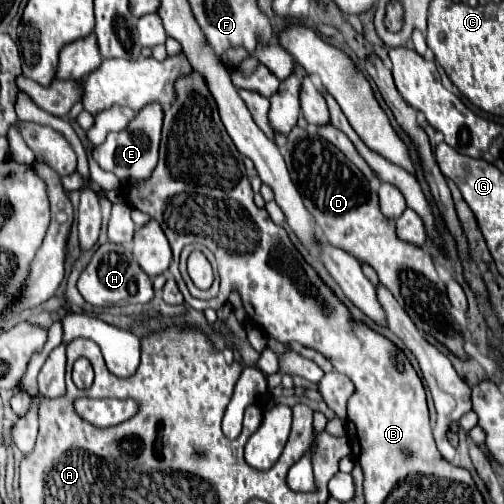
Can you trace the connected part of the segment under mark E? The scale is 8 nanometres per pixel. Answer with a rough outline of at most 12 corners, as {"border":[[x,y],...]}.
{"border":[[145,106],[127,132],[93,150],[117,178],[149,180],[159,160],[163,112]]}

